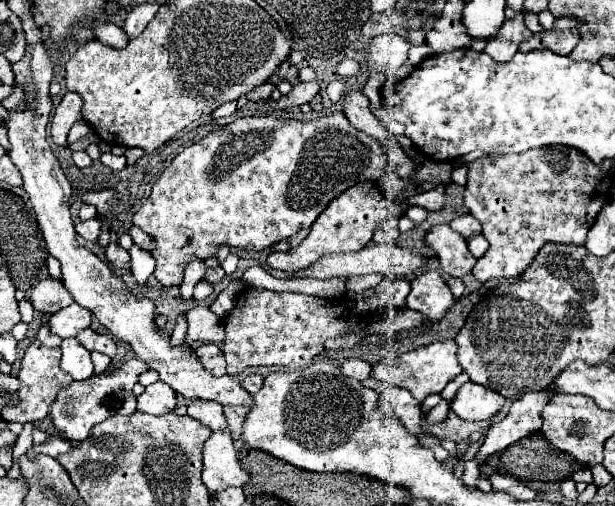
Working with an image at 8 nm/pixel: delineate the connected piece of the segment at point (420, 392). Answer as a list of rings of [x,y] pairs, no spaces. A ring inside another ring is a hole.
[[[449,339],[449,341],[443,341],[443,343],[431,343],[431,345],[419,347],[415,351],[403,353],[403,355],[399,355],[391,363],[379,361],[371,369],[371,377],[377,379],[377,381],[381,381],[381,383],[387,383],[389,387],[407,389],[415,399],[423,401],[431,393],[441,393],[449,381],[453,381],[457,375],[463,373],[463,369],[459,365],[455,353],[457,353],[455,339]]]

